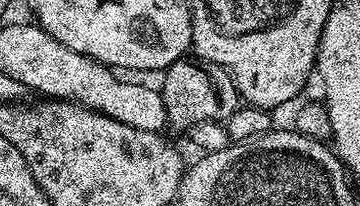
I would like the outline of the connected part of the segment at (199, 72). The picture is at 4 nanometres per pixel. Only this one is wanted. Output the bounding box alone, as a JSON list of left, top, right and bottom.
[161,58,241,130]

